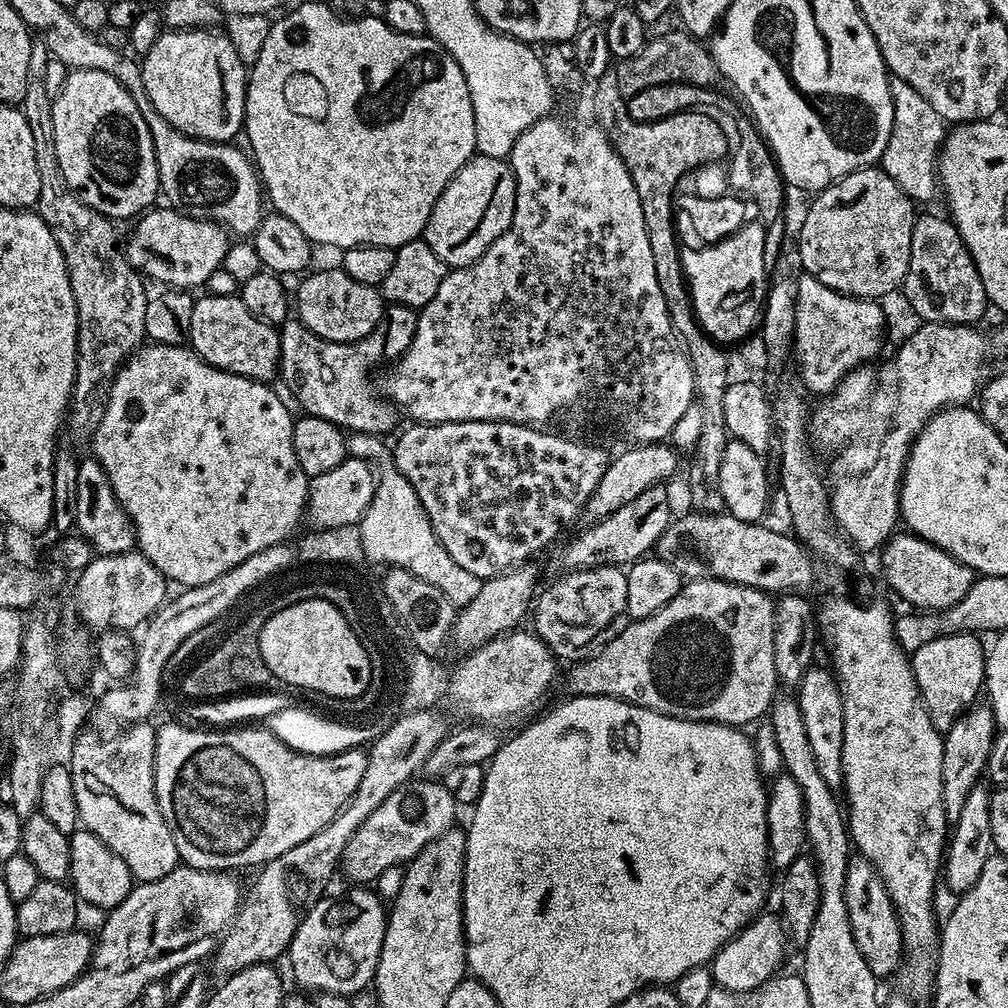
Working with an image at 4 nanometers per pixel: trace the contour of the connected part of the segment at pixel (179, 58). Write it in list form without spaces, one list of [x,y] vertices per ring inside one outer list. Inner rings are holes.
[[[211,28],[161,31],[158,42],[143,53],[140,69],[154,110],[170,126],[199,140],[232,142],[236,135],[241,135],[249,69],[223,31]]]

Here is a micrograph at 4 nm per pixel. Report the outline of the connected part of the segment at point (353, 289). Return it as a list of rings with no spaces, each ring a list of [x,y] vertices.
[[[340,266],[311,272],[303,277],[305,280],[297,286],[296,292],[294,288],[295,319],[324,340],[339,344],[353,344],[355,340],[366,338],[366,334],[378,326],[386,301],[377,285],[354,282]]]

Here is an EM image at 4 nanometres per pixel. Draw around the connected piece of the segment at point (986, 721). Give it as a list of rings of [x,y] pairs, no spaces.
[[[972,706],[964,715],[960,716],[953,722],[948,731],[943,733],[944,738],[944,753],[942,754],[942,806],[949,821],[955,822],[958,818],[958,813],[961,812],[962,806],[966,802],[966,797],[970,795],[970,790],[976,788],[985,775],[988,767],[988,759],[990,758],[990,750],[992,743],[996,740],[998,725],[996,719],[992,716],[991,707]]]

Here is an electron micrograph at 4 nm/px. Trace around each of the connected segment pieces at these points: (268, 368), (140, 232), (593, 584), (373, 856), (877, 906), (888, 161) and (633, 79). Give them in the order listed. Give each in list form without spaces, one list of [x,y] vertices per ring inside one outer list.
[[[201,295],[196,300],[194,314],[190,317],[190,334],[188,335],[192,351],[197,352],[208,364],[245,376],[251,380],[271,381],[271,376],[277,375],[280,366],[280,333],[273,325],[265,320],[260,320],[240,301],[239,295],[235,296],[209,296]]]
[[[171,206],[160,207],[153,207],[135,221],[136,229],[128,244],[126,240],[128,260],[149,281],[157,280],[160,286],[172,290],[196,290],[199,284],[207,285],[210,274],[221,268],[226,258],[229,233],[212,220],[185,216]]]
[[[603,564],[600,568],[577,568],[563,574],[561,580],[535,597],[534,631],[553,656],[579,662],[601,652],[630,623],[626,606],[628,573],[623,567]]]
[[[430,778],[419,780],[396,788],[381,806],[367,816],[347,843],[340,870],[350,880],[349,883],[360,886],[373,883],[382,870],[405,865],[434,838],[440,837],[455,825],[458,805],[453,795],[441,781]]]
[[[856,854],[849,859],[844,897],[846,914],[850,914],[850,930],[854,934],[854,942],[858,942],[858,950],[862,950],[862,958],[866,958],[866,966],[870,966],[877,978],[890,975],[905,955],[904,939],[890,894],[878,870],[865,856]]]
[[[898,79],[892,80],[892,101],[894,102],[894,126],[890,134],[890,142],[878,161],[879,167],[890,178],[894,178],[896,185],[908,195],[913,202],[932,200],[938,196],[938,161],[940,148],[944,145],[946,135],[946,122],[906,82]]]
[[[683,30],[664,32],[661,36],[653,35],[644,43],[642,50],[638,50],[638,54],[630,54],[630,58],[615,65],[614,71],[621,96],[627,98],[647,90],[649,86],[667,84],[689,84],[699,88],[715,89],[716,83],[721,83],[722,77],[711,51],[700,44],[703,43],[697,37],[689,36]]]

